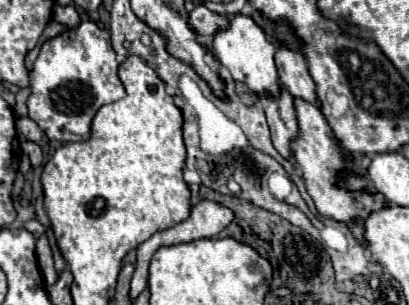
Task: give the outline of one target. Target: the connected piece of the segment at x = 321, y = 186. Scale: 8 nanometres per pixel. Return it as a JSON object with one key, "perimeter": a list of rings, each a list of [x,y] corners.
{"perimeter":[[[295,98],[295,114],[297,114],[299,134],[297,134],[297,138],[291,140],[291,152],[293,152],[295,164],[305,180],[309,196],[313,198],[319,214],[345,222],[351,228],[353,236],[359,240],[359,228],[355,228],[355,224],[351,224],[351,216],[355,216],[355,212],[371,212],[371,208],[379,208],[379,204],[387,204],[387,200],[383,198],[383,194],[379,194],[379,196],[367,196],[367,200],[363,200],[363,204],[351,204],[351,200],[347,200],[347,196],[343,196],[343,192],[335,192],[335,188],[331,188],[331,172],[335,172],[335,168],[347,168],[347,164],[355,164],[355,168],[359,168],[359,172],[363,172],[363,176],[367,176],[369,158],[367,156],[361,156],[355,160],[347,158],[345,150],[333,136],[323,112],[315,104]]]}

